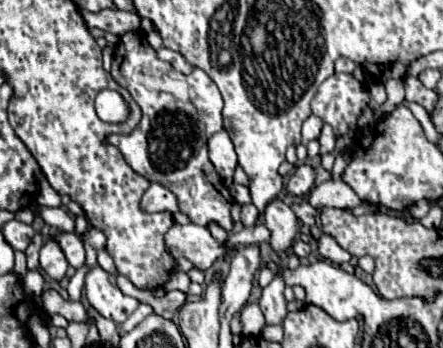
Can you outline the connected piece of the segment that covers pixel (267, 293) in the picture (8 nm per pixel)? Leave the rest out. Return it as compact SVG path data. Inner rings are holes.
M269 264L269 268L277 272L277 278L267 288L263 288L259 306L261 306L261 312L263 312L267 324L283 324L283 320L287 316L287 300L283 298L285 282L281 278L281 268L277 264Z

